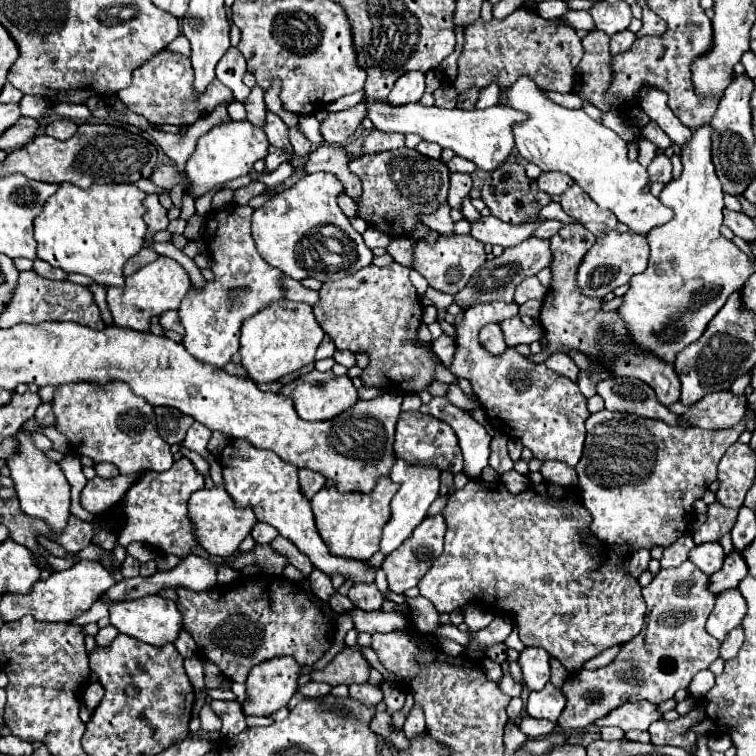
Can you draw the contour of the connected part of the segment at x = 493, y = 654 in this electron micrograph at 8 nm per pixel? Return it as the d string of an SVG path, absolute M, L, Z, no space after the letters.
M499 643L488 648L485 654L496 663L501 664L507 659L507 648L504 643Z

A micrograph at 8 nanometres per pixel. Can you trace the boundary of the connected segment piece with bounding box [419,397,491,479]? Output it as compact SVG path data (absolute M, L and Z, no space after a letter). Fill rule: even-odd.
M433 397L433 401L429 405L421 405L419 411L451 425L465 457L465 473L471 479L477 479L483 467L489 463L491 437L487 435L485 427L477 423L467 411L455 407L447 397Z

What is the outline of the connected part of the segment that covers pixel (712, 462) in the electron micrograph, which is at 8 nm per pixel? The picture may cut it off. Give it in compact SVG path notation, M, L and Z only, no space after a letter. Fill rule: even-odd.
M599 411L587 419L587 439L581 461L577 463L579 491L583 505L591 513L593 521L589 531L615 553L635 553L639 549L651 549L655 545L669 547L689 531L693 521L693 503L703 497L709 485L717 479L717 465L725 451L745 431L745 421L727 431L703 433L703 429L679 429L657 419L639 415Z

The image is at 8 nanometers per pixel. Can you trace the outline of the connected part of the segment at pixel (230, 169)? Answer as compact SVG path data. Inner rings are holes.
M227 119L219 125L215 125L211 131L207 131L205 135L201 135L197 139L195 151L185 165L185 173L191 183L191 189L187 193L193 199L197 199L217 185L223 185L235 177L251 173L253 163L267 155L267 147L269 147L269 141L267 141L267 135L263 133L263 129L253 125L247 119L243 119L243 121Z

